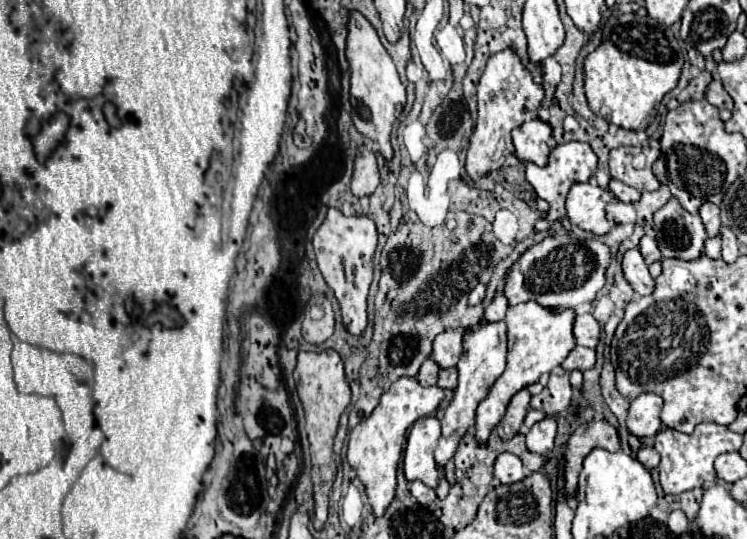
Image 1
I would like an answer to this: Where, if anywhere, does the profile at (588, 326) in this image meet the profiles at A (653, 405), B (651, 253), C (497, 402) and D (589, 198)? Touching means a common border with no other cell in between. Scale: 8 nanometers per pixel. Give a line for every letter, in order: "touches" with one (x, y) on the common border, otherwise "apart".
A: apart
B: apart
C: touches (572, 330)
D: apart

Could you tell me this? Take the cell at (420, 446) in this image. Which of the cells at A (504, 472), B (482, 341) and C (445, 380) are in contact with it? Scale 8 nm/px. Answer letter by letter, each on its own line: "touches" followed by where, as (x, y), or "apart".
A: apart
B: touches (435, 448)
C: apart

